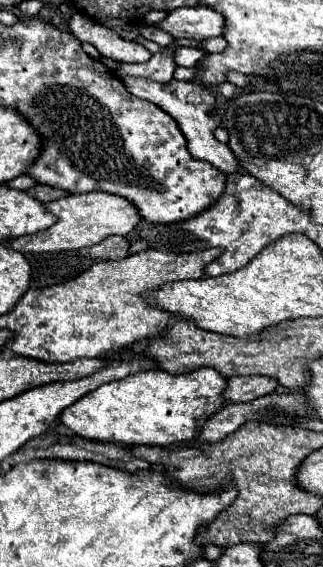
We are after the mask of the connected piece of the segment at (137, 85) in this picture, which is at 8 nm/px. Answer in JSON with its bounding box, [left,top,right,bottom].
[122,78,238,174]

